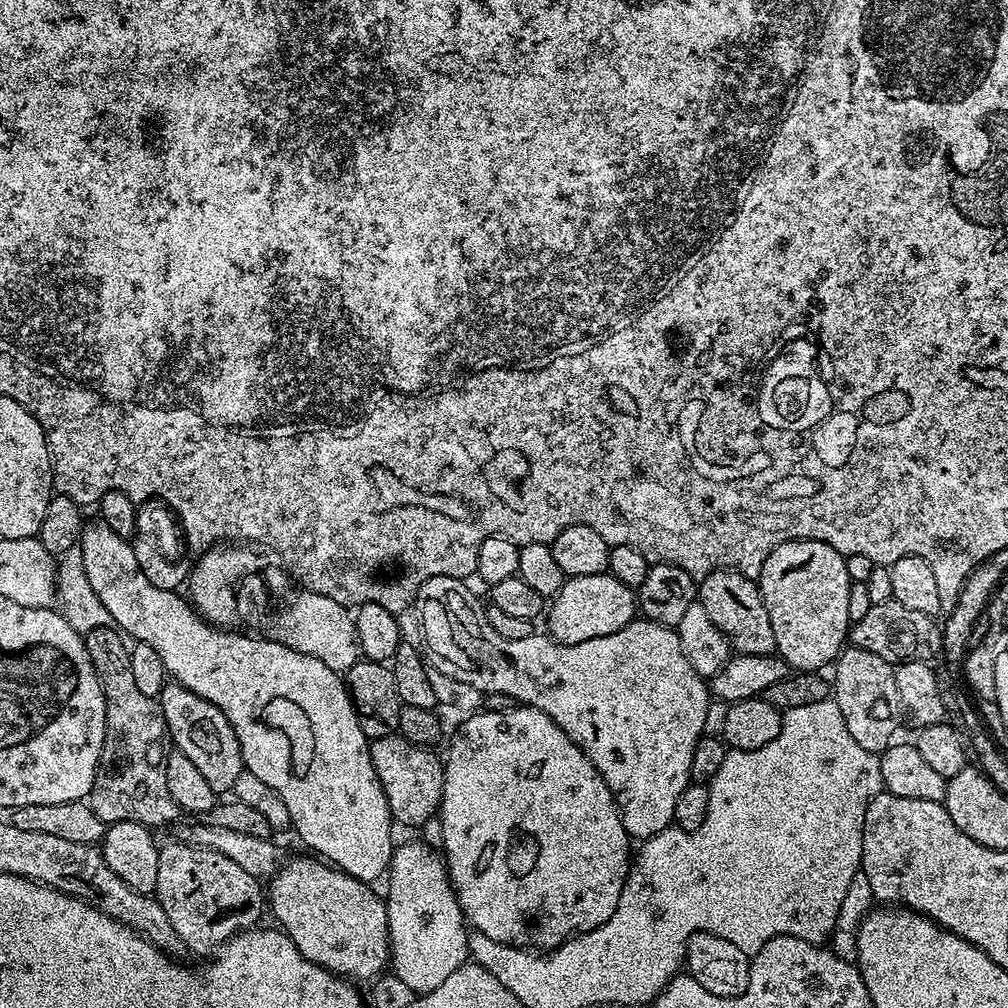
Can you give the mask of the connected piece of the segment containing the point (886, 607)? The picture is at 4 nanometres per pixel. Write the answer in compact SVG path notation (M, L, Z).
M890 599L872 604L863 618L858 618L850 628L850 644L853 648L870 650L878 658L886 658L890 665L906 662L932 662L941 655L942 628L937 617L922 614L919 610L909 610L902 602Z

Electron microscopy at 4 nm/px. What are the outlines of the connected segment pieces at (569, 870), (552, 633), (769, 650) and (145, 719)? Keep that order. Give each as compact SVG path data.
M508 706L505 712L487 712L481 710L469 715L468 720L452 736L448 744L448 753L443 753L444 789L440 799L438 822L442 826L444 847L442 859L448 870L448 881L456 892L464 919L475 931L494 938L494 942L515 944L517 946L535 946L540 950L551 950L558 947L579 932L589 932L614 914L618 898L622 898L622 886L628 877L630 867L630 837L624 828L620 810L616 806L610 786L598 774L594 762L572 741L559 726L542 710L527 706Z
M590 574L589 576L569 576L562 590L551 597L546 608L548 620L547 635L557 644L577 644L590 642L602 634L614 634L622 630L631 620L637 619L638 605L633 589L618 582L610 574Z
M731 570L711 572L705 580L699 581L698 603L710 614L712 625L728 639L733 653L771 656L776 652L774 626L770 626L770 614L766 614L760 585L753 577Z
M103 624L83 633L83 637L106 698L104 749L98 782L90 797L94 814L106 826L123 820L149 826L164 824L174 813L174 805L170 790L166 790L166 729L159 699L138 690L130 667L129 645L124 645L125 637L115 627Z

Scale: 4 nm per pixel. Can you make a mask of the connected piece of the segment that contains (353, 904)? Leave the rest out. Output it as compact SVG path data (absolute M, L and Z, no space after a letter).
M300 858L277 871L266 884L266 904L275 923L291 937L300 953L312 964L335 972L352 982L377 979L389 967L388 915L386 903L371 883L354 878L320 858Z

